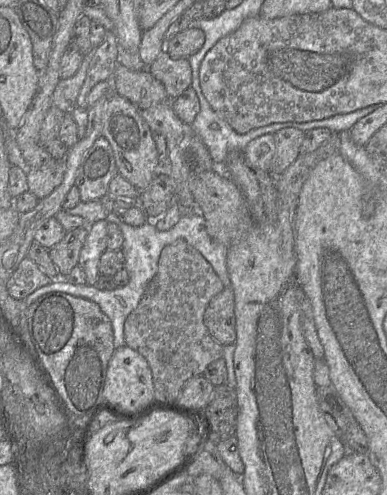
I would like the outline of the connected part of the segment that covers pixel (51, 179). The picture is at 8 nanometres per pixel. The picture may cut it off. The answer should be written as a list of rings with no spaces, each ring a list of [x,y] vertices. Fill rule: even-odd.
[[[54,160],[39,169],[26,169],[28,192],[41,200],[50,195],[63,181],[66,171],[64,160]]]

